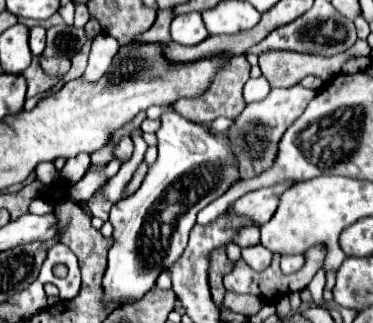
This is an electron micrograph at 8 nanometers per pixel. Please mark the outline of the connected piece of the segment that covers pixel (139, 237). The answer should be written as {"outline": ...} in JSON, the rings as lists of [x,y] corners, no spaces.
{"outline":[[[165,107],[157,139],[159,155],[141,187],[111,209],[113,247],[109,249],[109,265],[101,283],[107,305],[143,299],[159,273],[183,255],[197,213],[239,181],[235,151],[227,133],[213,131],[207,123],[189,121],[173,107]]]}

